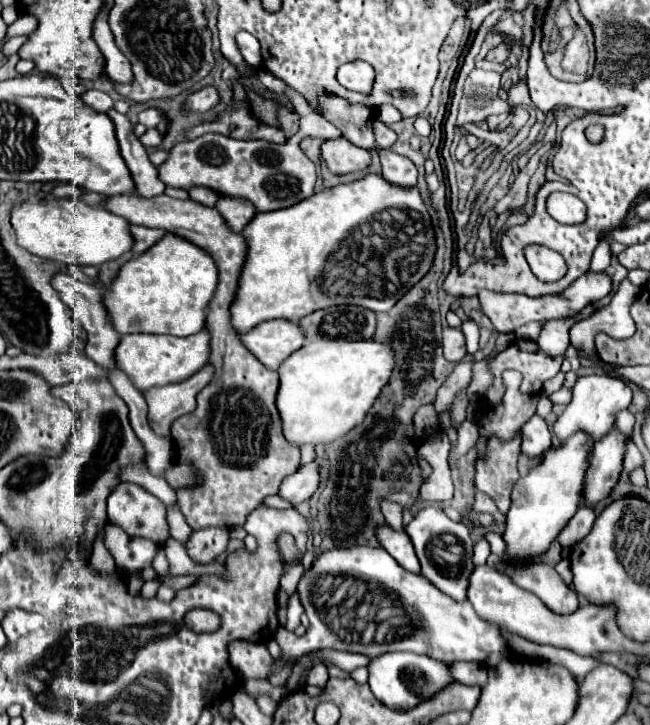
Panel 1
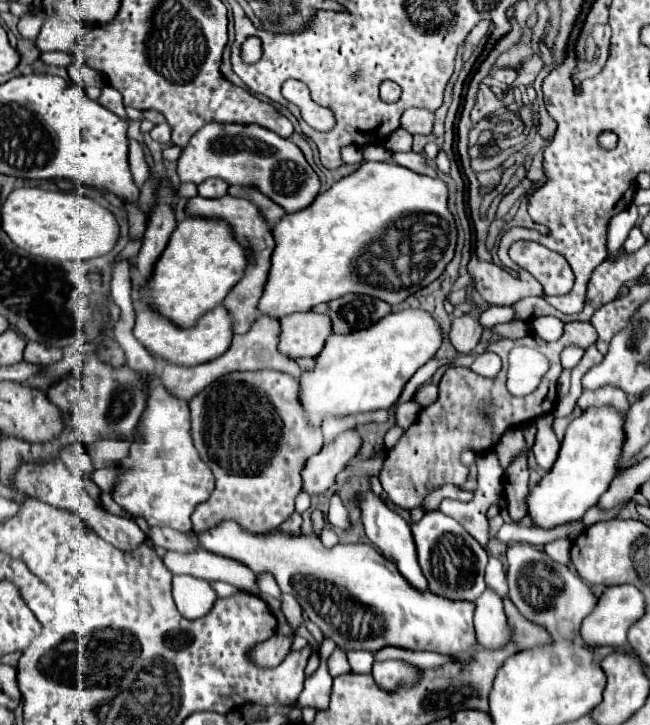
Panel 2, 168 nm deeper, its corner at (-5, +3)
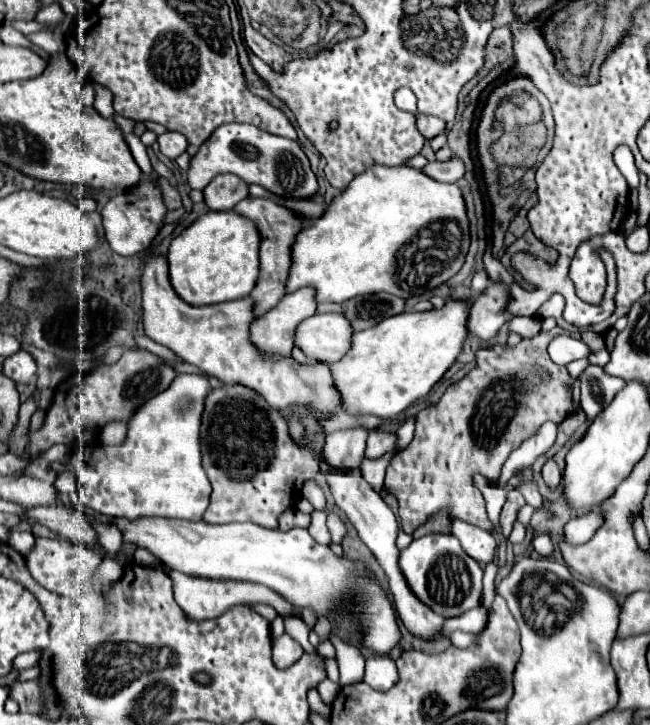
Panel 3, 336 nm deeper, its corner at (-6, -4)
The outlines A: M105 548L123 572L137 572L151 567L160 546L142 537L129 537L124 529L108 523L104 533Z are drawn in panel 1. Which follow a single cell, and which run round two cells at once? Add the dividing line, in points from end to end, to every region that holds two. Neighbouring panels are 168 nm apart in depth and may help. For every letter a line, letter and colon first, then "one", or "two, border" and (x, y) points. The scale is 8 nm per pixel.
A: one

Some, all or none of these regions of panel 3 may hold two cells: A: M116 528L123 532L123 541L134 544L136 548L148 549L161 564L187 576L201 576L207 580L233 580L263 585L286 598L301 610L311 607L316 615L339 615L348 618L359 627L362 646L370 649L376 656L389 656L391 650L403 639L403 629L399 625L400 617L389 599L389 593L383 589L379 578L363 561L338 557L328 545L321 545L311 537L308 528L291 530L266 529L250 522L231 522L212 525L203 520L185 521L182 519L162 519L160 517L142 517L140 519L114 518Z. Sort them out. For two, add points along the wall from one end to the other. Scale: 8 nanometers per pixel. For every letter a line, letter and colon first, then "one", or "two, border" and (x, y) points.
A: one

